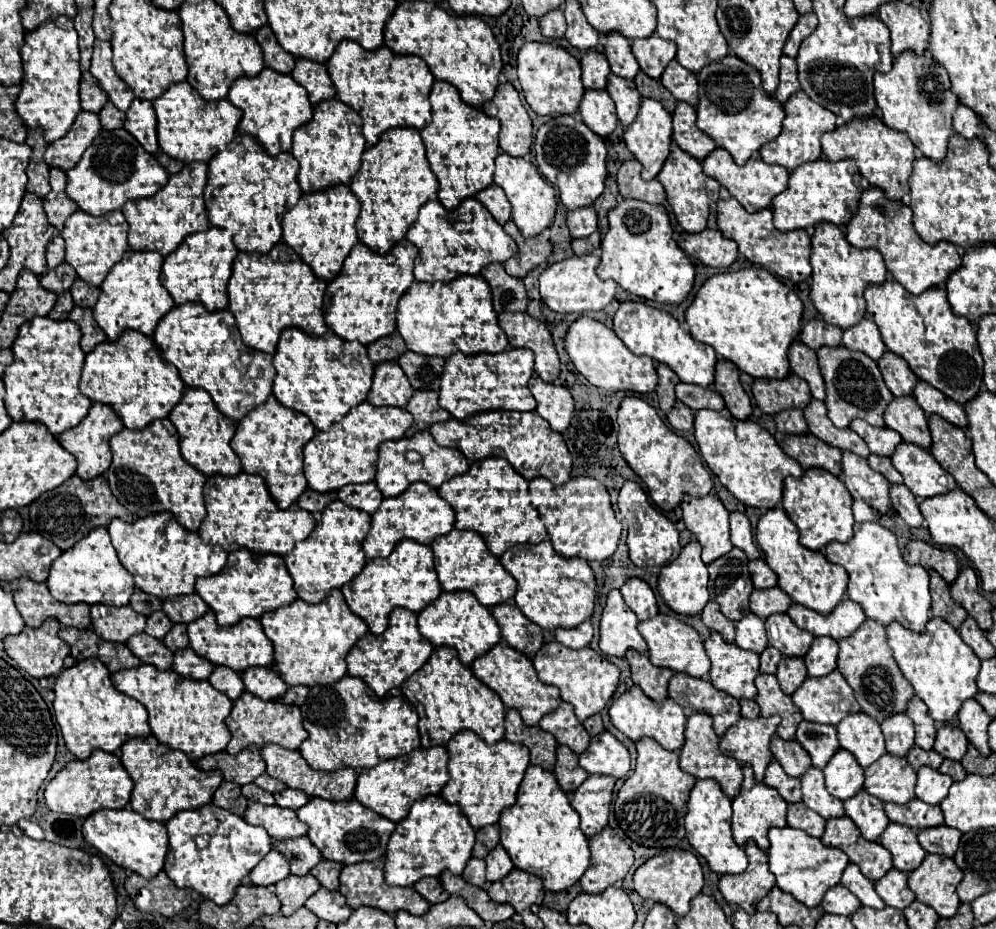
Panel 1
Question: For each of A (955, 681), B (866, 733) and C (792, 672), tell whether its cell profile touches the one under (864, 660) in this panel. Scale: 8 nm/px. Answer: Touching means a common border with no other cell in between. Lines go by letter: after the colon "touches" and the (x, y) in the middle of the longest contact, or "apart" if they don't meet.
A: touches (896, 662)
B: touches (869, 716)
C: apart

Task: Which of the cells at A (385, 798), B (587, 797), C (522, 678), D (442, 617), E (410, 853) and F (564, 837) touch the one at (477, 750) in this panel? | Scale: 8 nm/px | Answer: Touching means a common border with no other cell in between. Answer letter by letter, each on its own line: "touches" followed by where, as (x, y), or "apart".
A: touches (447, 769)
B: apart
C: apart
D: apart
E: touches (460, 811)
F: touches (516, 795)

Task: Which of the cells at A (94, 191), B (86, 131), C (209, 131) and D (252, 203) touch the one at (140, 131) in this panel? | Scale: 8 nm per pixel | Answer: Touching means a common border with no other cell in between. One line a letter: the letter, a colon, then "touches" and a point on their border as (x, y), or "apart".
A: touches (137, 141)
B: apart
C: touches (156, 124)
D: apart

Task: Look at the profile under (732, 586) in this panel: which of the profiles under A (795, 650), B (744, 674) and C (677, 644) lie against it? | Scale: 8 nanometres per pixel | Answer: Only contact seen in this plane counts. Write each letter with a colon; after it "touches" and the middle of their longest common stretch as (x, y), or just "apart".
A: apart
B: apart
C: apart

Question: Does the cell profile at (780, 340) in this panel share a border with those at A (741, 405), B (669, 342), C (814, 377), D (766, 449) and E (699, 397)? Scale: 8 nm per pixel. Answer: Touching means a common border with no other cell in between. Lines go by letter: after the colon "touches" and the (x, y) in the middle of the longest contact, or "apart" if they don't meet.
A: touches (733, 363)
B: touches (699, 341)
C: touches (787, 355)
D: apart
E: apart

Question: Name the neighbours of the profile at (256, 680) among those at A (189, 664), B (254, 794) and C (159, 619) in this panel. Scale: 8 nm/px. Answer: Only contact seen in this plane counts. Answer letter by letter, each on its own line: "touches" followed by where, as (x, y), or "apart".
A: apart
B: apart
C: apart

